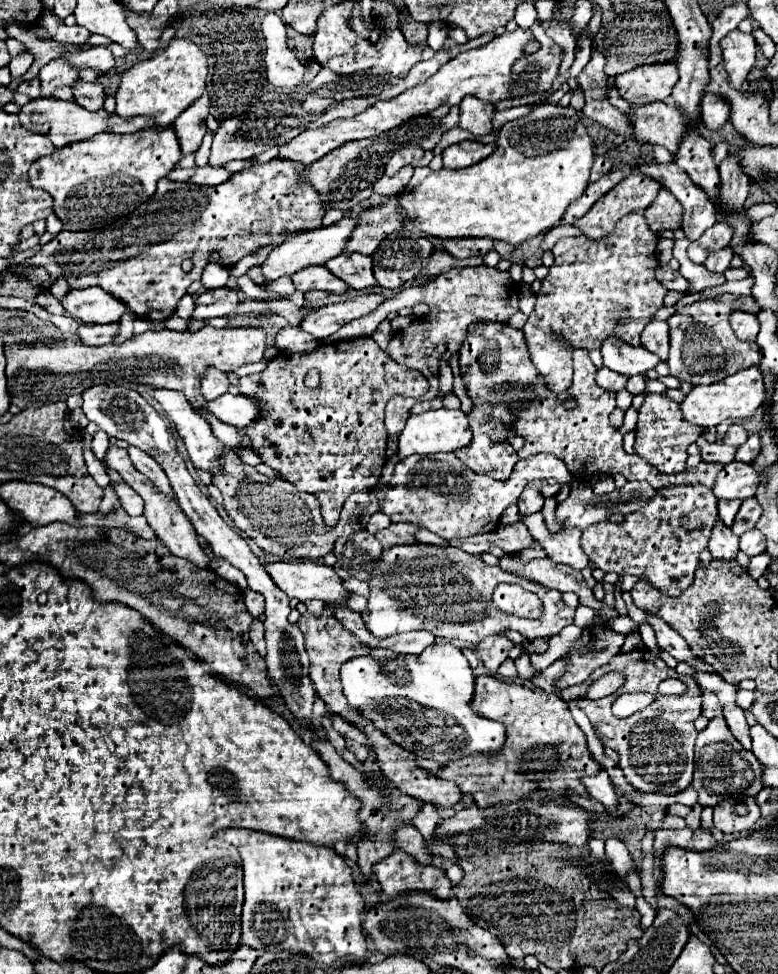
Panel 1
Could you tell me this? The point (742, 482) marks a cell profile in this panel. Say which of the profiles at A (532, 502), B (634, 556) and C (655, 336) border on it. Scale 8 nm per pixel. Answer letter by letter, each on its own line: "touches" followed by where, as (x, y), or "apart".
A: apart
B: touches (714, 493)
C: apart

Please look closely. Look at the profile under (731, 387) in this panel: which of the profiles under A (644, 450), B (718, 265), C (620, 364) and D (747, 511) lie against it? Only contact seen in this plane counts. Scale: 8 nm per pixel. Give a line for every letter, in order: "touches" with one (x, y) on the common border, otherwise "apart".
A: touches (687, 420)
B: apart
C: apart
D: apart

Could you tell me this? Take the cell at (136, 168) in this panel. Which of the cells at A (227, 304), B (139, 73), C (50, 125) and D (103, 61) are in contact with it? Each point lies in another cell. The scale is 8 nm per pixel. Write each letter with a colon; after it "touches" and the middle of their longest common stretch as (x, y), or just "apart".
A: apart
B: touches (160, 130)
C: touches (81, 140)
D: apart

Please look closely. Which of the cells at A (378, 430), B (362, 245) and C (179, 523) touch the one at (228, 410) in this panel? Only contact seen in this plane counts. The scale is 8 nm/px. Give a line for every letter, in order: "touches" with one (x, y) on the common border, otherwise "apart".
A: touches (259, 407)
B: apart
C: apart

